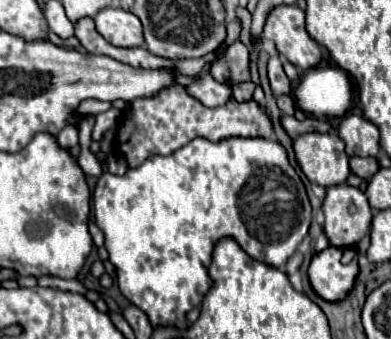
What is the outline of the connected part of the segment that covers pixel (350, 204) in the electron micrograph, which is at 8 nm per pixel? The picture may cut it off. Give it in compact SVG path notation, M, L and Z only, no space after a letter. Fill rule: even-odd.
M335 185L327 189L323 203L325 233L335 247L351 247L361 241L371 227L371 207L359 187Z

